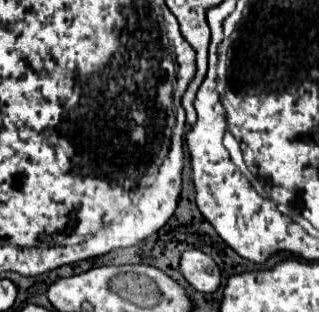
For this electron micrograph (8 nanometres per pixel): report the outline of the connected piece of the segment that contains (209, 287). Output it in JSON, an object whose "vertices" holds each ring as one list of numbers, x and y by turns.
{"vertices":[[185,250,179,268,185,280,199,292,215,292,221,284,219,266,201,250]]}

